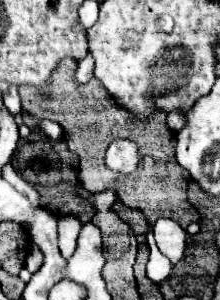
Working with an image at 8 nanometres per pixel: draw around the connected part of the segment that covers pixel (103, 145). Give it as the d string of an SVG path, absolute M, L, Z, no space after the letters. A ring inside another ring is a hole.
M65 58L61 64L57 64L51 74L51 88L47 90L49 96L41 98L35 86L19 86L19 94L25 112L41 120L47 118L61 124L69 150L75 152L81 160L81 184L89 192L117 188L119 200L127 208L141 210L149 226L153 226L161 216L179 222L181 228L187 228L191 222L199 222L199 212L187 202L187 184L191 182L191 176L187 176L175 162L175 134L167 128L165 114L155 112L149 118L137 118L131 112L115 106L97 78L85 86L75 84L75 64L77 62L73 58ZM117 138L131 140L139 148L139 168L131 174L117 174L105 166L105 150Z

